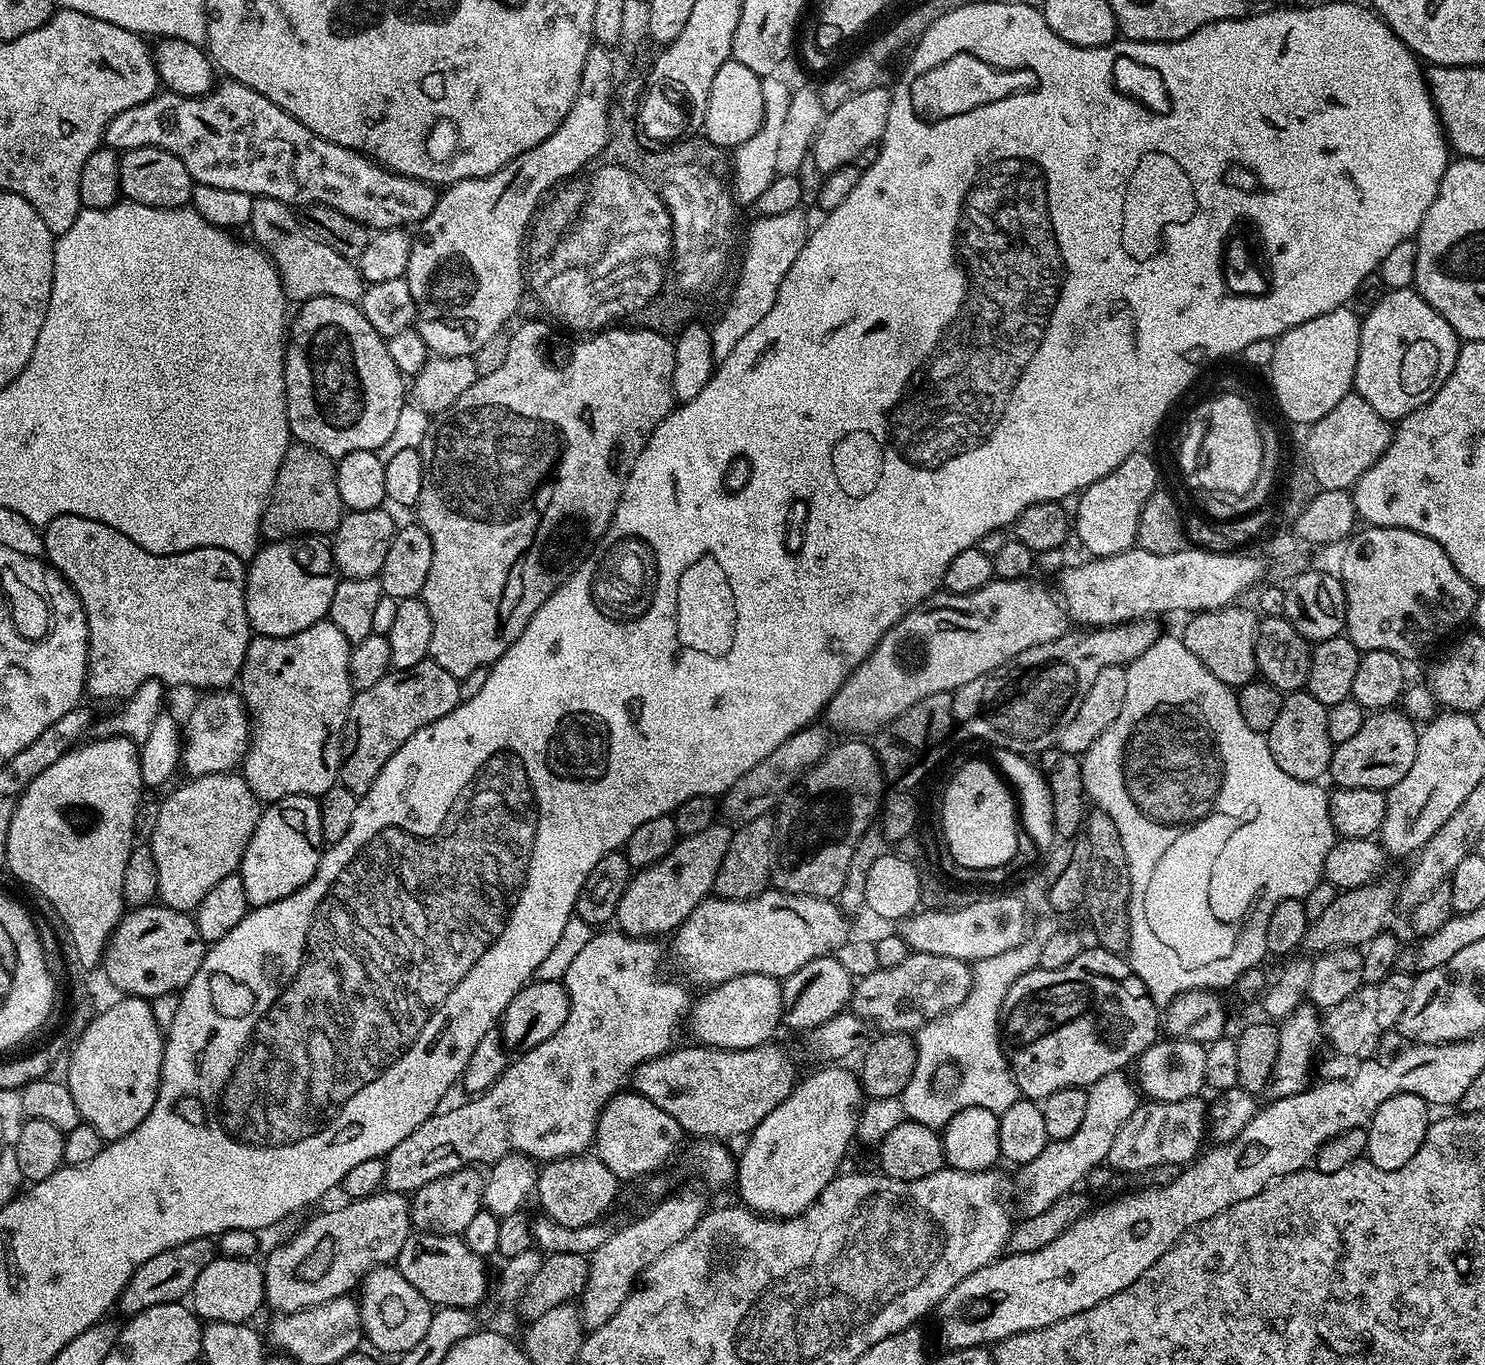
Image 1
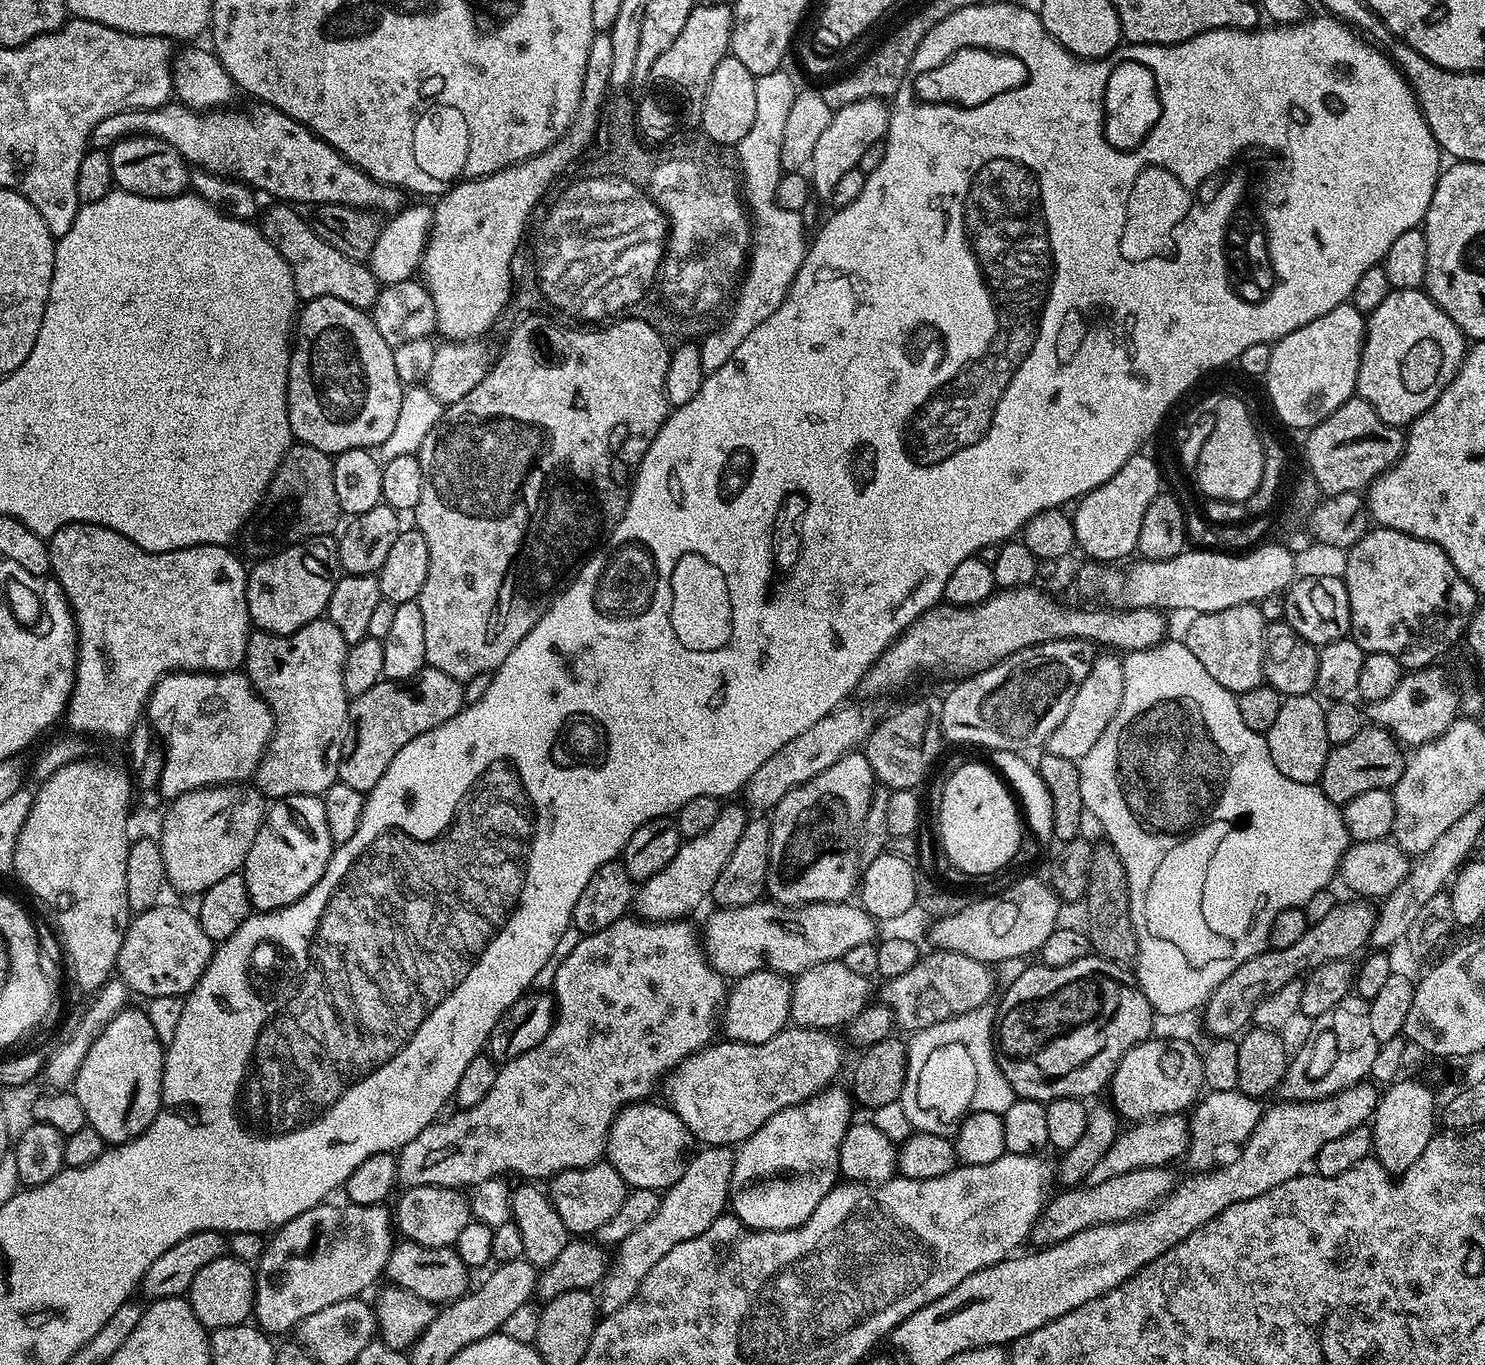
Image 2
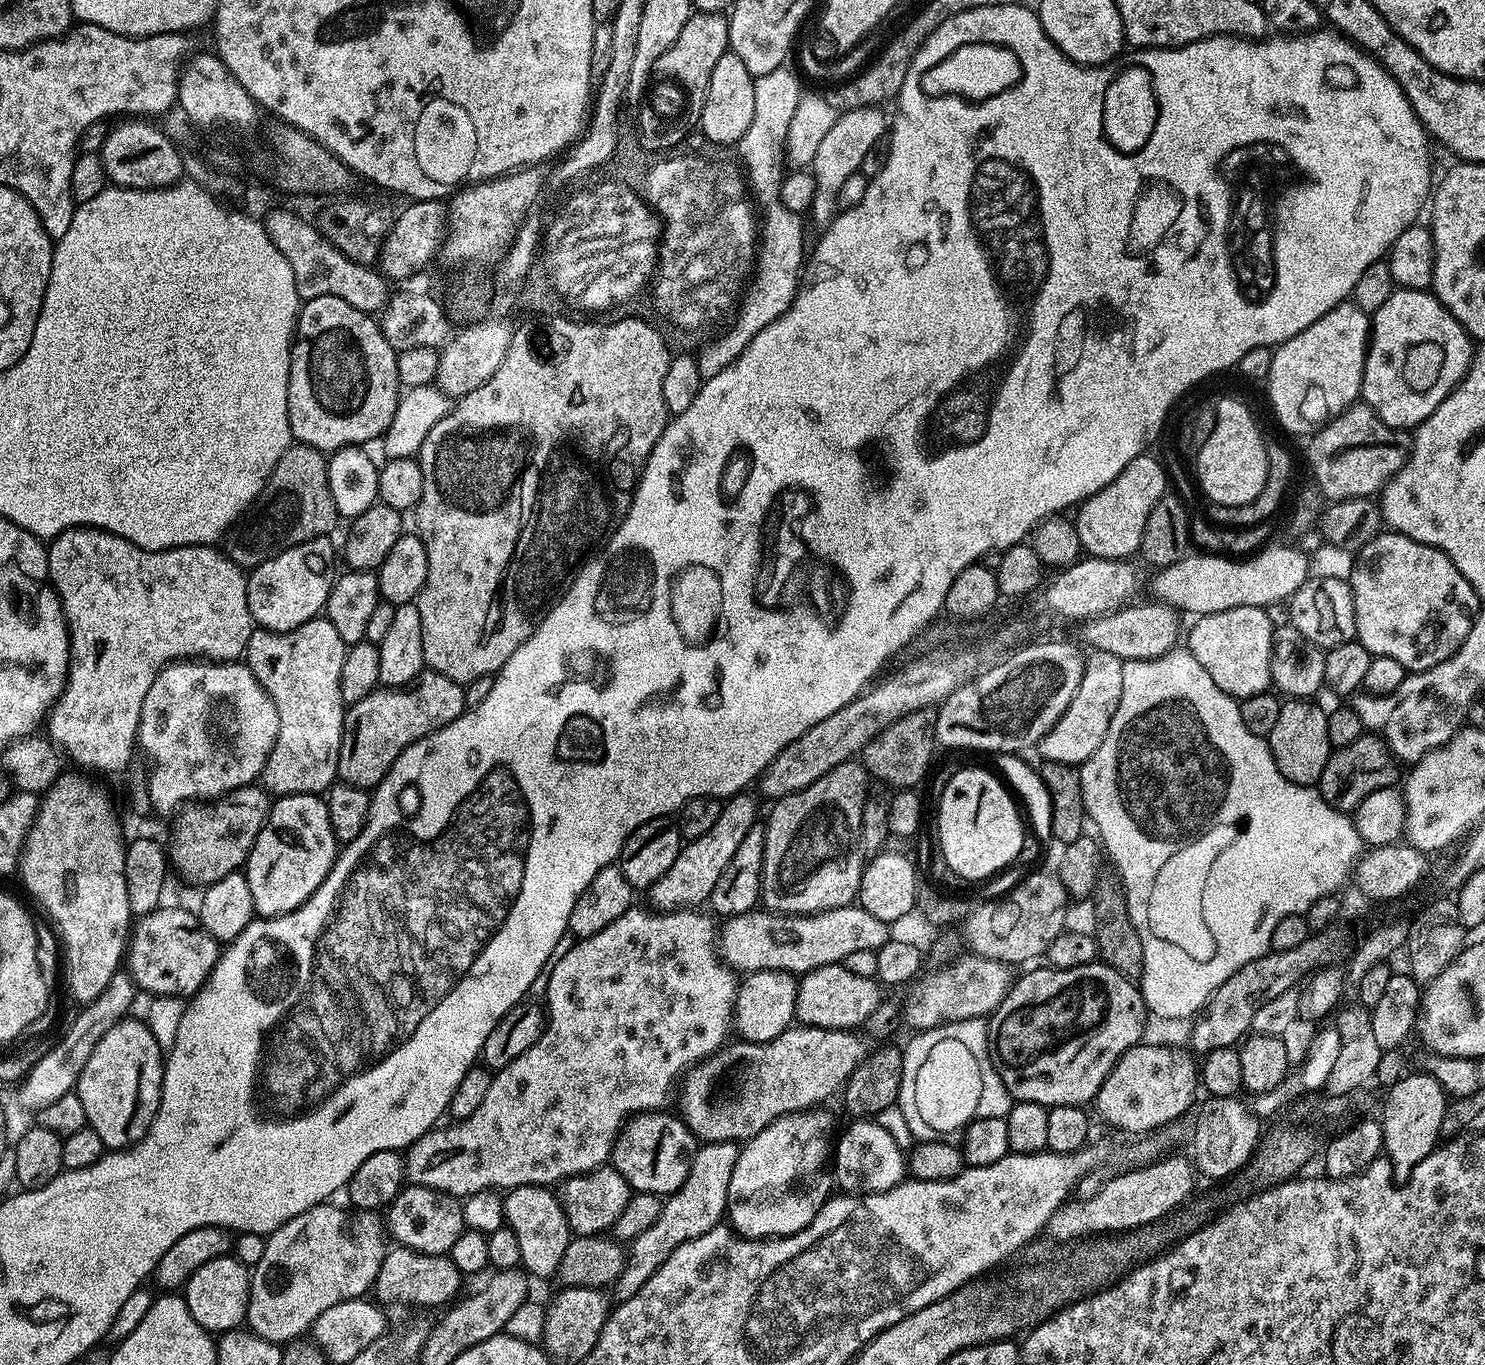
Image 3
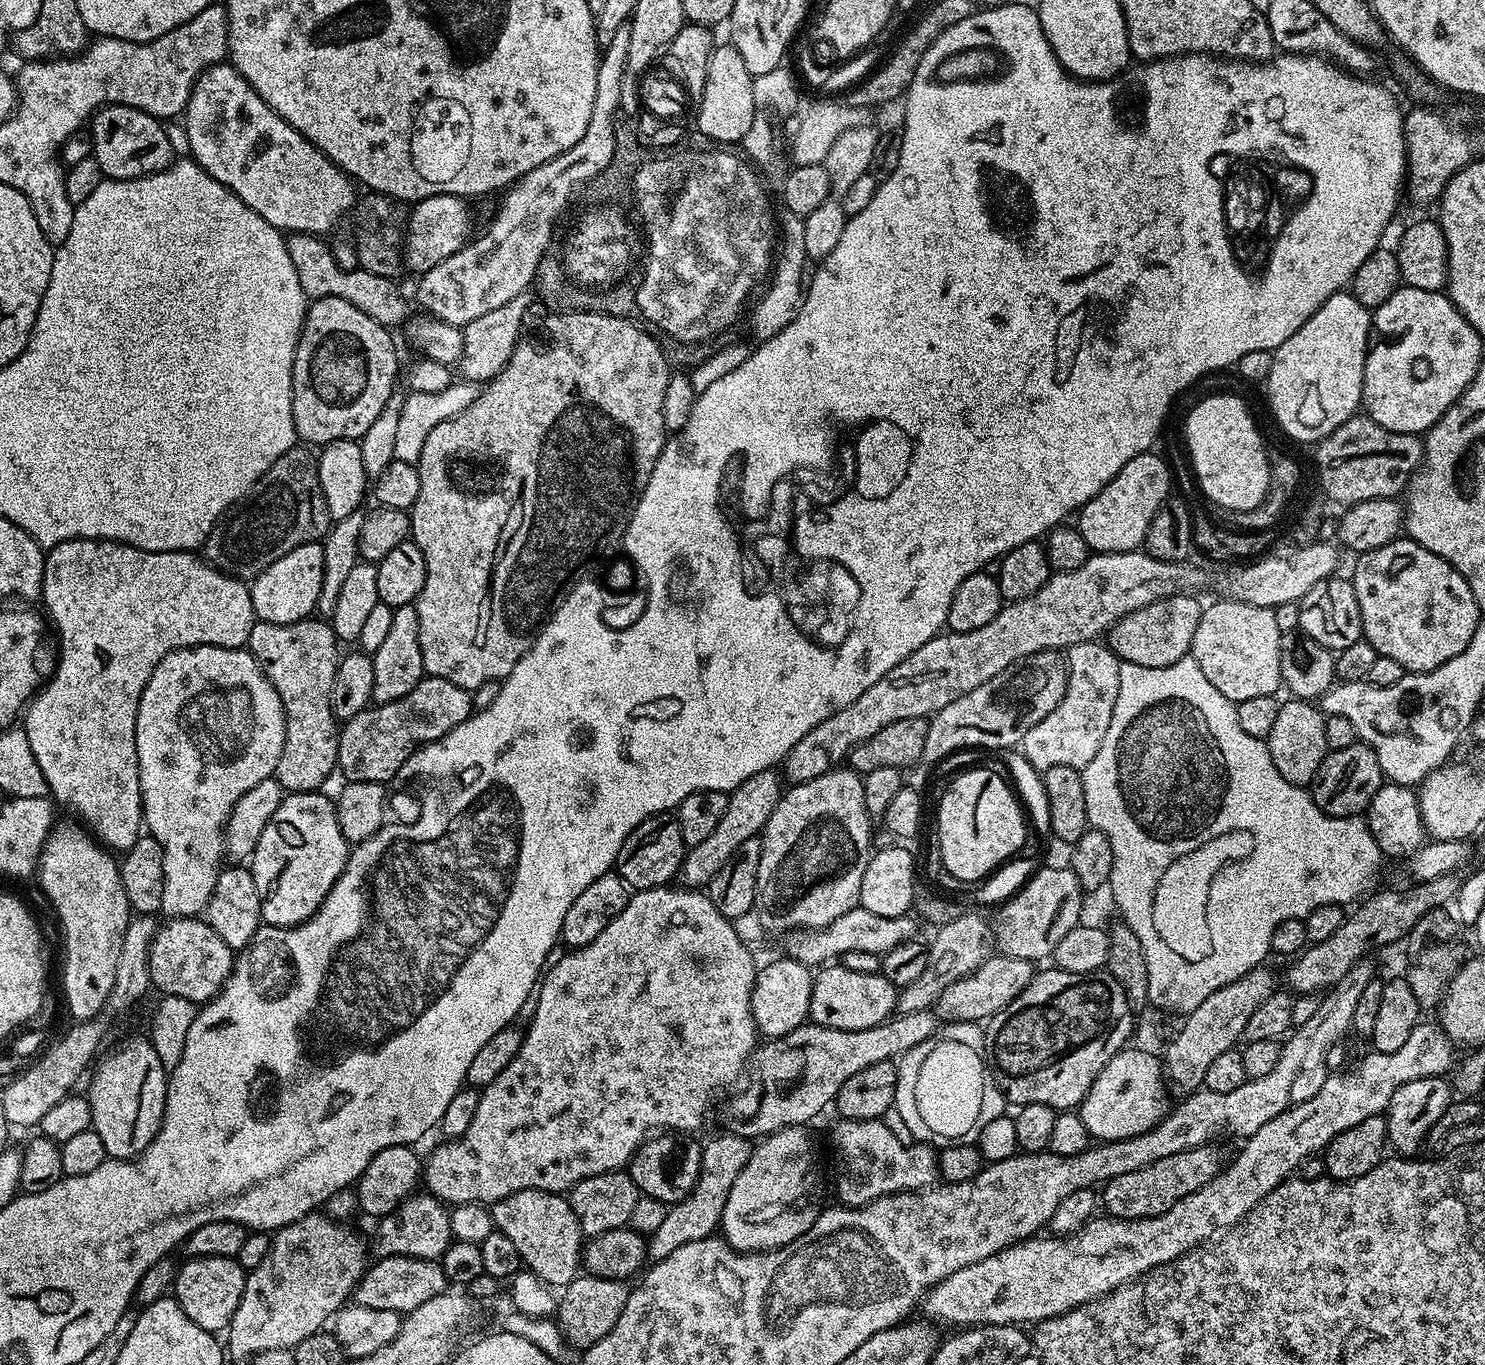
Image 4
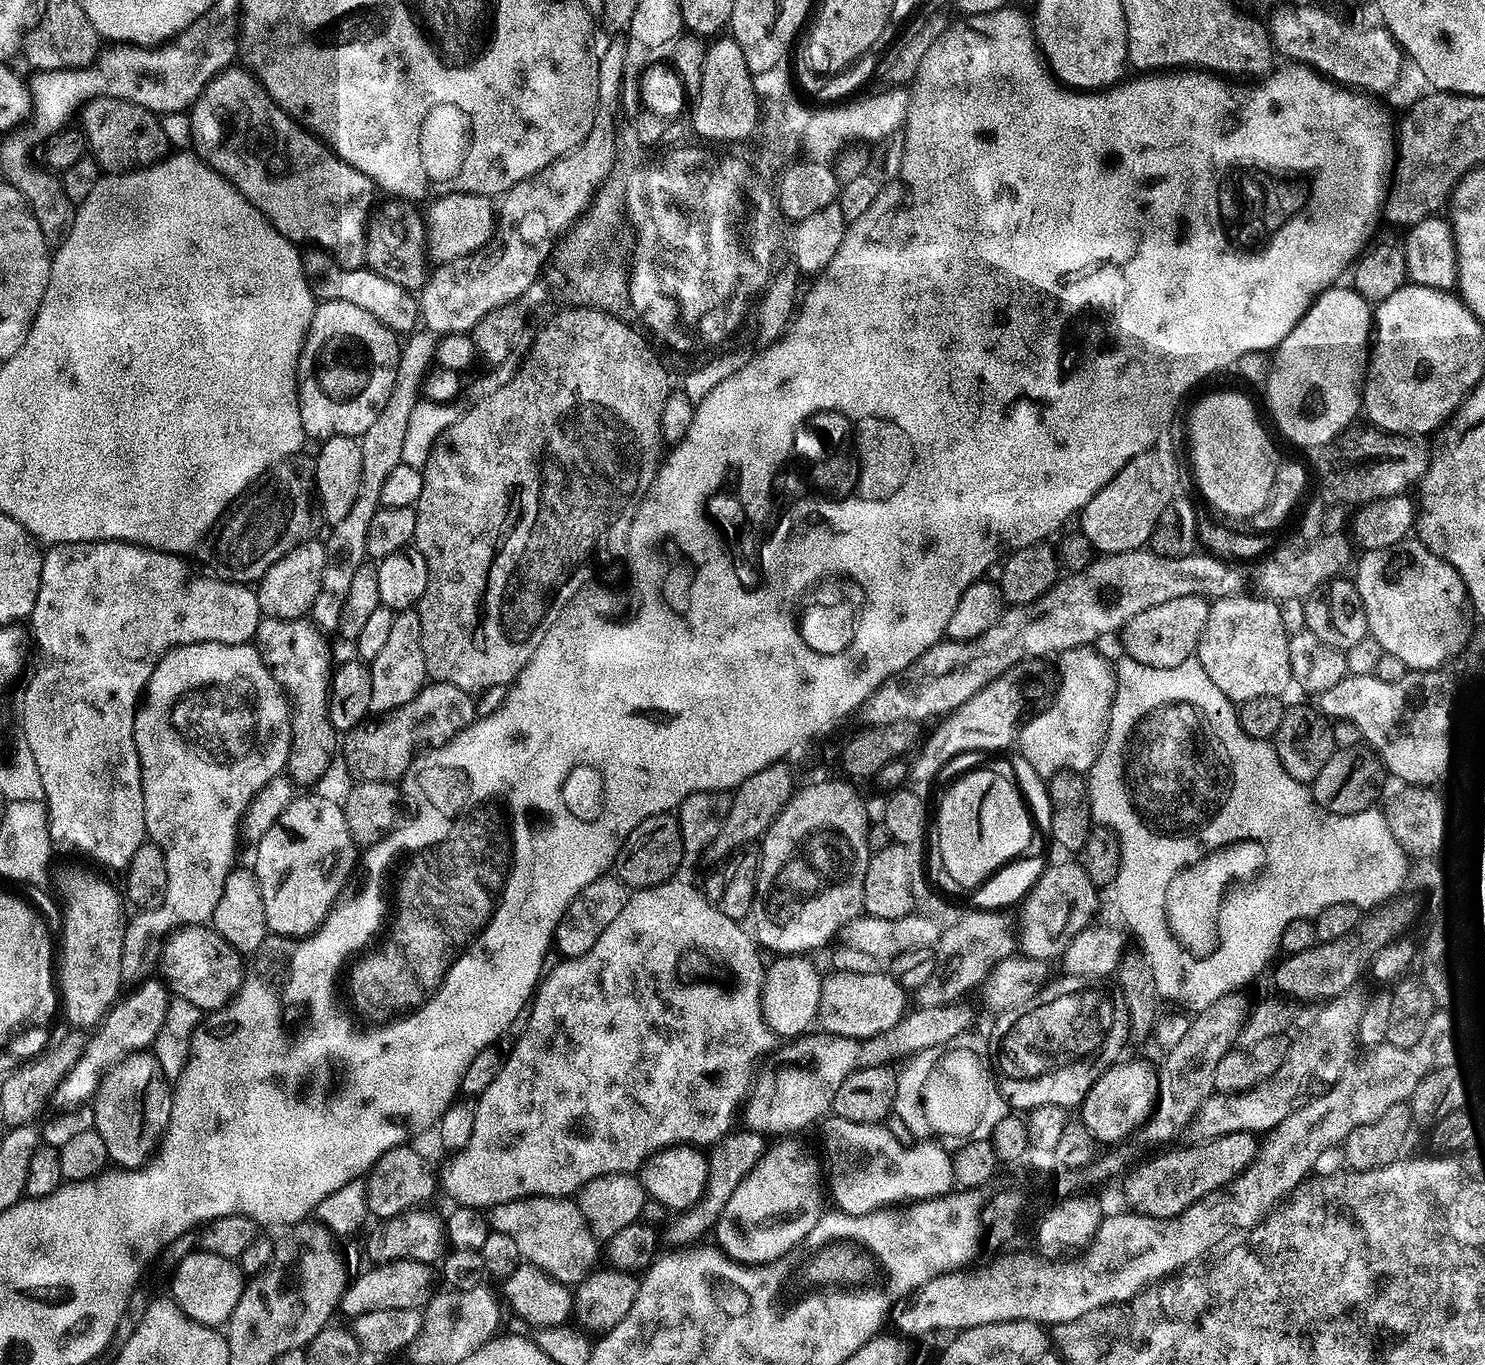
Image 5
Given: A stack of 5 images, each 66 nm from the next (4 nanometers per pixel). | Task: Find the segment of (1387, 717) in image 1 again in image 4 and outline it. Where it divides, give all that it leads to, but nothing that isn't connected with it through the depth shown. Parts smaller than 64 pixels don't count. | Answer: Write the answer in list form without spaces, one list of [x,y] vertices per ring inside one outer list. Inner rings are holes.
[[[1357,742],[1345,748],[1334,748],[1329,751],[1322,762],[1310,791],[1312,801],[1327,816],[1359,817],[1371,804],[1374,794],[1386,783],[1384,771],[1376,757],[1376,749],[1363,742]]]

